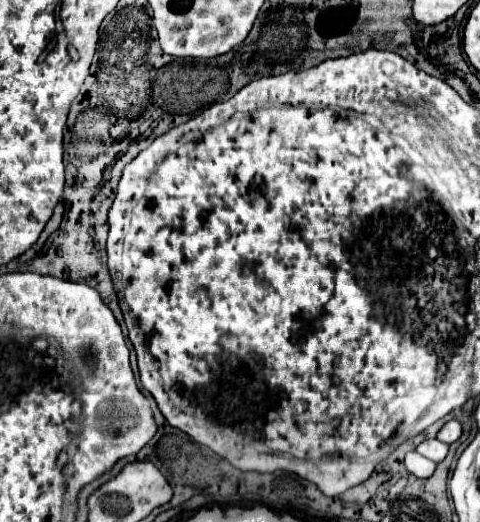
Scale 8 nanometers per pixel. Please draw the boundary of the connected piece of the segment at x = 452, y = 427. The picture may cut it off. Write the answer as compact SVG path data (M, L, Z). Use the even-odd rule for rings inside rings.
M452 419L452 421L448 421L448 423L440 429L438 439L440 439L442 443L448 443L448 445L450 445L450 443L458 441L460 435L462 435L462 423L456 421L456 419Z

